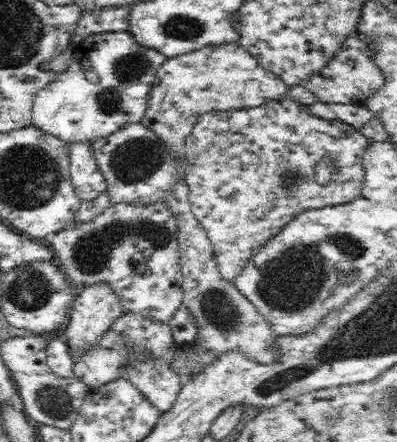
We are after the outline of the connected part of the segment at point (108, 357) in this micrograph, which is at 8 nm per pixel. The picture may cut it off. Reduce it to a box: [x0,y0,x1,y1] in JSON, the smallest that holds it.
[69,330,130,389]

